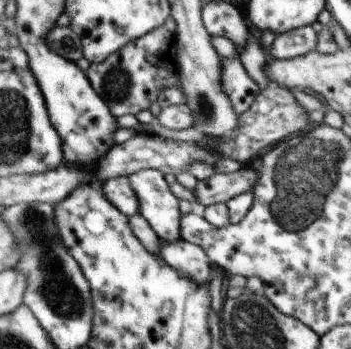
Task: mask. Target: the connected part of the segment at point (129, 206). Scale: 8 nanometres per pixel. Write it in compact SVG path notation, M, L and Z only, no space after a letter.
M129 177L109 178L103 182L101 191L121 213L129 217L141 213L141 203Z

